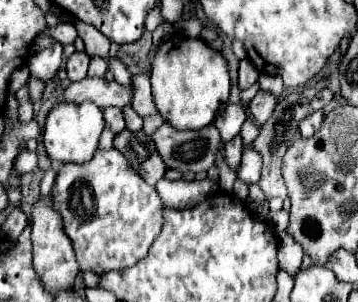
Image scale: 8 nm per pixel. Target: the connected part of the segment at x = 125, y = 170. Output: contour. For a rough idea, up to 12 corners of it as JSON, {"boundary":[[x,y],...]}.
{"boundary":[[117,149],[63,163],[53,209],[83,269],[145,259],[163,201]]}

